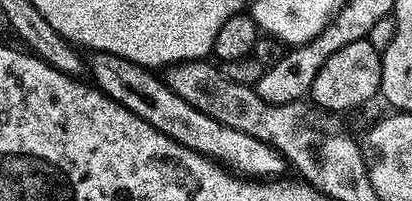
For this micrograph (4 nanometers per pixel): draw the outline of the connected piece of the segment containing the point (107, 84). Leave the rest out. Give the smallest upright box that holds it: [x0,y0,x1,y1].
[89,52,288,178]

